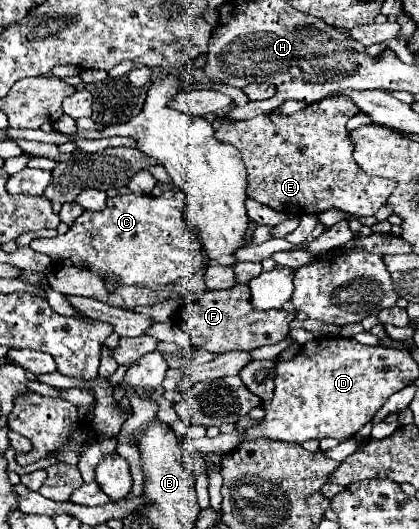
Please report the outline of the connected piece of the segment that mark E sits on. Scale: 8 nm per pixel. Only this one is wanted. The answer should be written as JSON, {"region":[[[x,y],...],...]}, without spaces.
{"region":[[[331,96],[291,116],[271,112],[251,120],[225,122],[217,136],[239,150],[247,170],[247,192],[257,202],[285,214],[319,214],[337,208],[353,216],[373,216],[387,202],[395,184],[371,178],[355,164],[347,122],[357,112],[351,98]]]}

